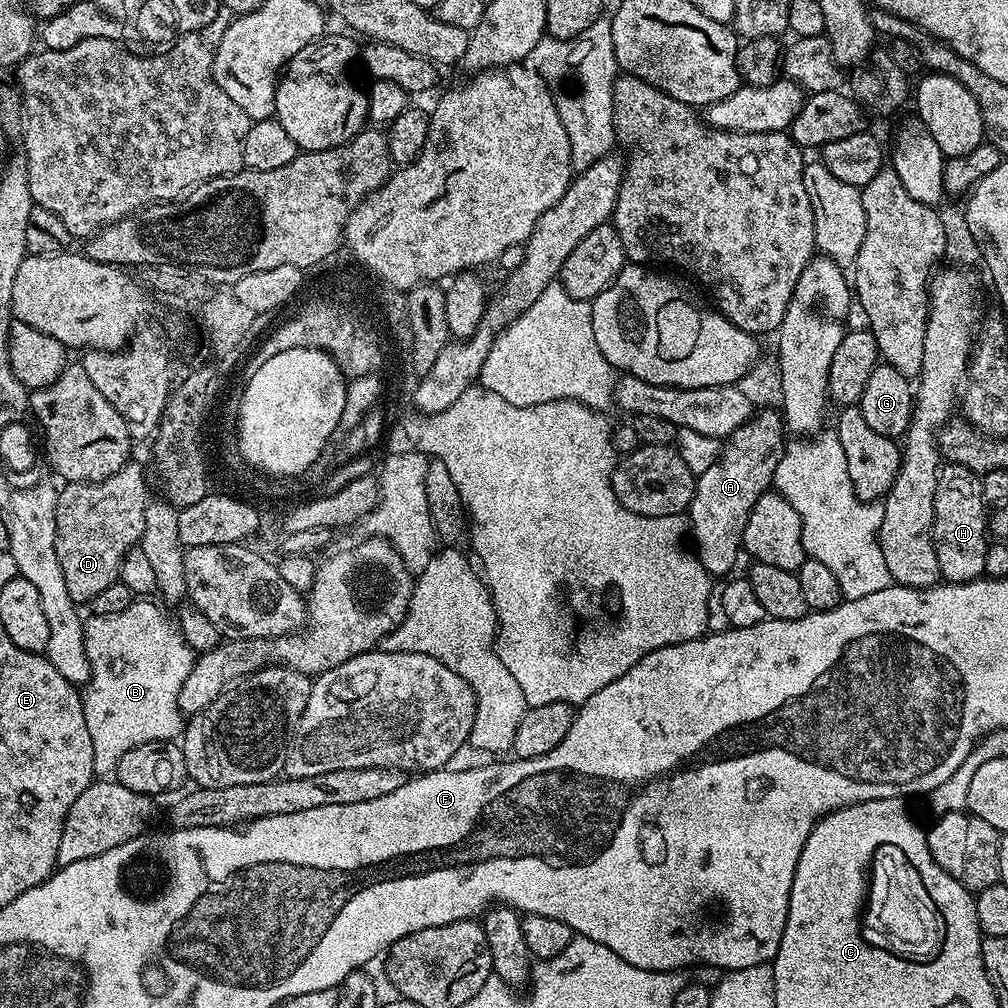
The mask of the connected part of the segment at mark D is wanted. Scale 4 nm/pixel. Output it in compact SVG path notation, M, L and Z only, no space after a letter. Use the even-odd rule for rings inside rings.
M135 462L123 464L105 480L68 482L63 487L56 494L56 553L66 578L66 590L70 590L70 598L77 606L84 606L91 602L94 594L119 581L122 558L139 545L142 530L146 530L150 493L144 481L144 468Z

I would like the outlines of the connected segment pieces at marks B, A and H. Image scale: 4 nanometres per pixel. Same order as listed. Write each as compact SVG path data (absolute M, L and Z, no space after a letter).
M136 598L126 610L118 614L89 615L84 620L84 653L89 662L88 683L82 692L86 726L90 730L90 743L94 746L94 773L108 778L118 766L118 758L134 746L159 740L176 740L186 727L180 711L178 694L186 674L190 674L197 653L184 641L179 627L168 621L168 616L148 598Z
M759 411L752 420L738 430L734 430L734 434L723 441L721 454L714 462L714 466L710 466L710 470L696 477L696 489L686 516L690 521L691 539L696 539L694 555L712 578L724 575L727 577L729 575L727 572L735 566L736 559L742 556L746 518L750 518L750 510L754 510L754 502L758 502L758 498L762 498L762 494L773 487L780 459L784 457L786 447L784 436L786 437L786 425L781 413Z
M945 463L941 467L934 496L932 541L934 542L934 554L938 554L938 570L947 583L965 584L984 576L986 550L990 543L990 508L984 498L983 479L964 465Z

